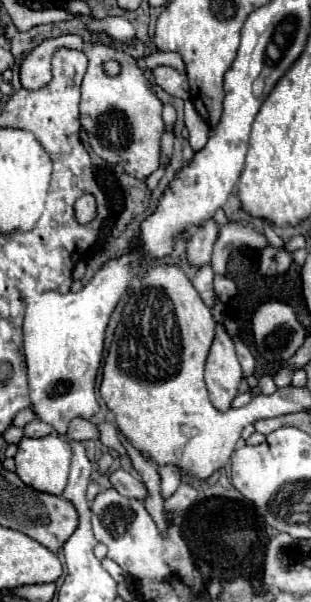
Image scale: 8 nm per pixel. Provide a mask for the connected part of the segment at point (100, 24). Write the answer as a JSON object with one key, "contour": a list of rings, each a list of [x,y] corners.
{"contour":[[[105,18],[105,20],[95,20],[89,24],[93,32],[105,32],[111,38],[119,42],[131,42],[135,38],[135,30],[129,24],[127,18]]]}

